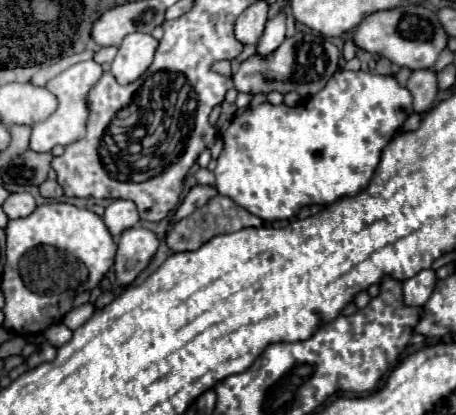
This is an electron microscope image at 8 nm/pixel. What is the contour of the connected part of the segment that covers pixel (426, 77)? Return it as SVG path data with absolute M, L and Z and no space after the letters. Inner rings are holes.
M418 69L412 71L406 89L412 93L414 111L424 113L432 107L434 97L438 93L438 77L434 69Z

